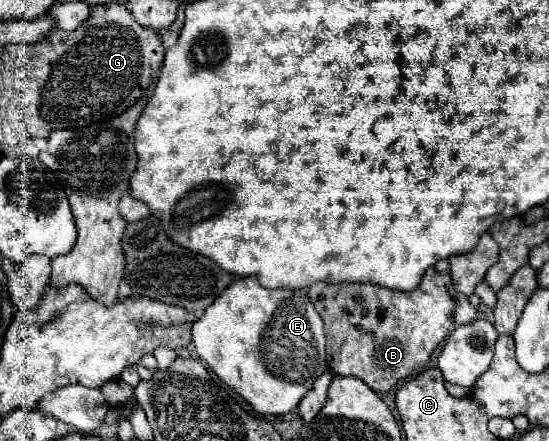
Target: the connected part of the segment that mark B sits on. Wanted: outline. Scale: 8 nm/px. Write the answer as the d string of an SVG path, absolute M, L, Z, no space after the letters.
M434 268L426 270L422 282L412 292L388 290L374 284L340 284L332 286L318 282L308 290L316 312L320 312L326 326L326 352L330 358L330 370L342 376L356 376L364 380L376 392L390 392L398 386L400 380L414 376L412 372L420 366L426 366L432 352L438 344L452 332L458 322L476 320L476 308L468 298L454 290L452 278L448 272L436 272Z

